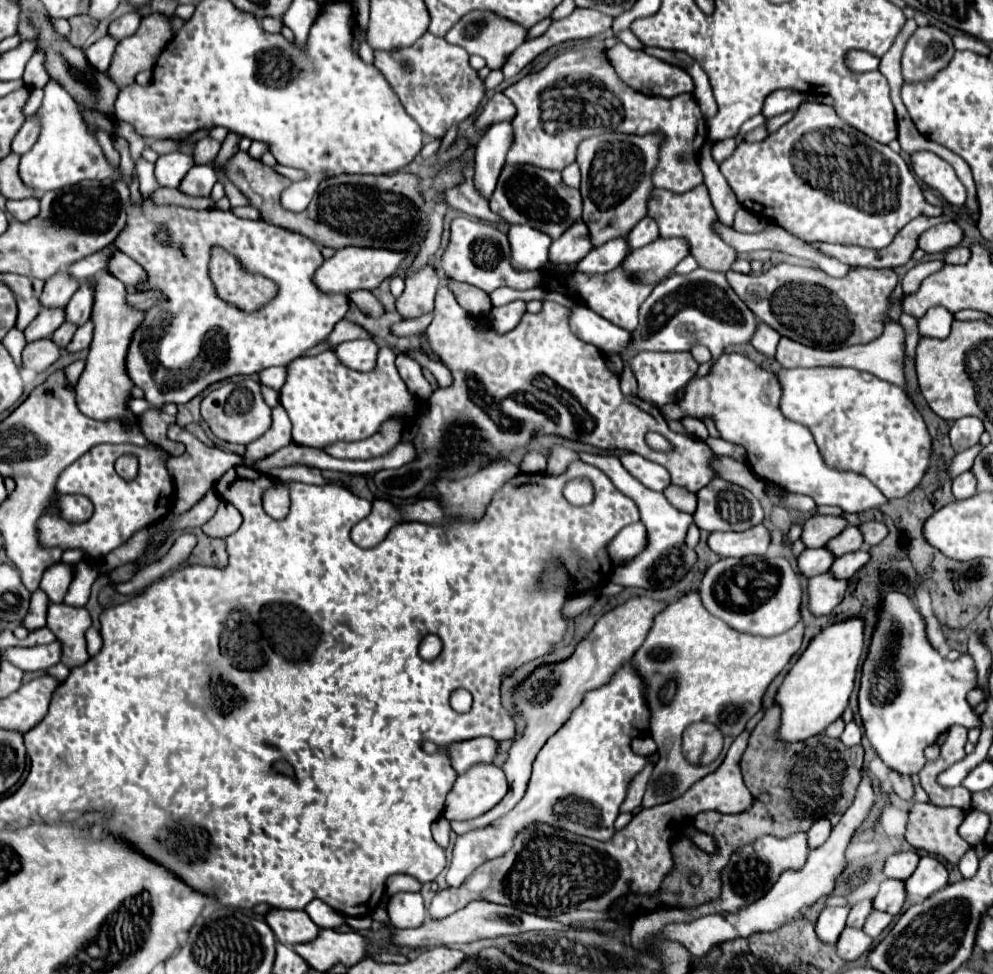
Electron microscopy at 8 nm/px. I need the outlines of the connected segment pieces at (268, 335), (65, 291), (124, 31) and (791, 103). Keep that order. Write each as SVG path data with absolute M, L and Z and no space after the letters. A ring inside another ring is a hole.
M143 199L143 207L135 207L133 203L127 207L127 227L117 237L115 245L119 251L127 253L131 259L143 265L149 275L147 287L136 287L136 290L141 293L149 289L159 289L163 295L161 303L147 311L147 315L153 317L147 317L139 331L135 331L135 339L129 351L129 375L133 383L145 391L145 399L149 399L155 407L167 401L187 403L211 383L227 379L231 375L251 375L273 365L287 365L291 359L323 343L331 335L335 323L347 311L349 301L343 299L343 295L323 295L315 287L311 273L315 273L315 269L323 263L323 255L311 239L295 231L269 225L265 221L237 219L231 211L183 209L171 205L155 207L149 203L149 199ZM159 223L165 223L169 227L173 237L171 247L163 247L155 241ZM213 247L221 247L233 257L237 257L247 273L259 273L271 279L277 285L275 299L271 299L257 311L241 311L233 303L221 299L209 277L209 261Z
M67 273L53 275L51 279L45 281L45 287L39 295L39 303L45 309L63 309L69 303L71 295L77 291L77 287L79 281L75 281Z
M137 13L123 15L123 17L115 19L115 21L111 21L111 25L109 25L109 37L113 37L115 41L131 37L137 31L139 23L141 23L141 17Z
M775 91L771 93L767 99L765 99L765 107L763 107L763 115L773 117L773 115L779 115L779 113L785 113L785 111L793 111L799 107L799 103L803 101L803 95L797 93L797 91Z

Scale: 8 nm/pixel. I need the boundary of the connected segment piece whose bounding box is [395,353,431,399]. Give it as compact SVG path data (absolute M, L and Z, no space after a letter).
M399 353L396 357L397 369L399 374L403 377L405 385L409 387L409 391L419 397L419 399L427 399L431 395L431 385L427 383L427 379L421 373L419 363L415 363L413 358L405 353Z

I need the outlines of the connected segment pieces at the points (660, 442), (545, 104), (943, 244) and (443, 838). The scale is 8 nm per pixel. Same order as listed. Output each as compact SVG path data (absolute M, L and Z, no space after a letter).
M649 432L646 435L646 441L649 446L655 450L662 452L668 452L672 450L672 445L670 444L670 442L659 434L652 434L652 432Z
M583 49L561 53L541 71L525 75L503 93L517 107L507 163L531 163L563 171L575 161L577 147L587 137L611 131L629 135L659 133L663 135L663 141L659 145L657 167L651 173L653 187L685 193L703 183L697 153L707 139L707 127L695 97L691 93L683 93L663 99L635 91L615 75L603 51Z
M947 221L921 233L917 239L917 247L921 247L925 253L941 253L957 247L961 239L963 239L961 227L953 221Z
M440 817L432 824L431 832L435 842L446 849L450 843L450 823L444 817Z

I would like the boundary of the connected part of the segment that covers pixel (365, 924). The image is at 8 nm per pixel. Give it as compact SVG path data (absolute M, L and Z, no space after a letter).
M345 917L345 923L355 929L355 931L361 931L361 929L369 929L371 927L371 917Z

